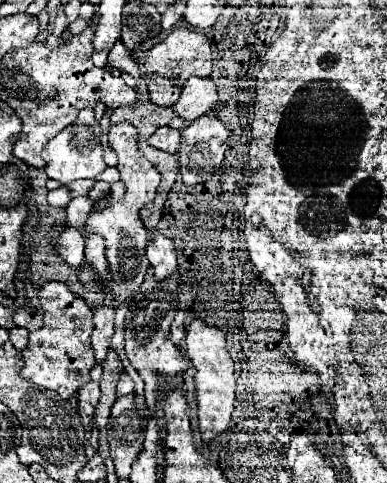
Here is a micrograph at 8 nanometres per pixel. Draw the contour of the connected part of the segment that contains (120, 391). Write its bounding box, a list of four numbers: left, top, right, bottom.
[117,374,135,398]

